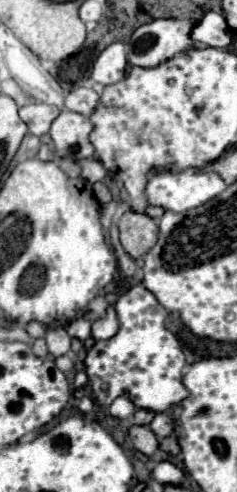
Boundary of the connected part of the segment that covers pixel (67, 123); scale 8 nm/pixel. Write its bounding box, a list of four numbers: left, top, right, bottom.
[50,111,94,161]

